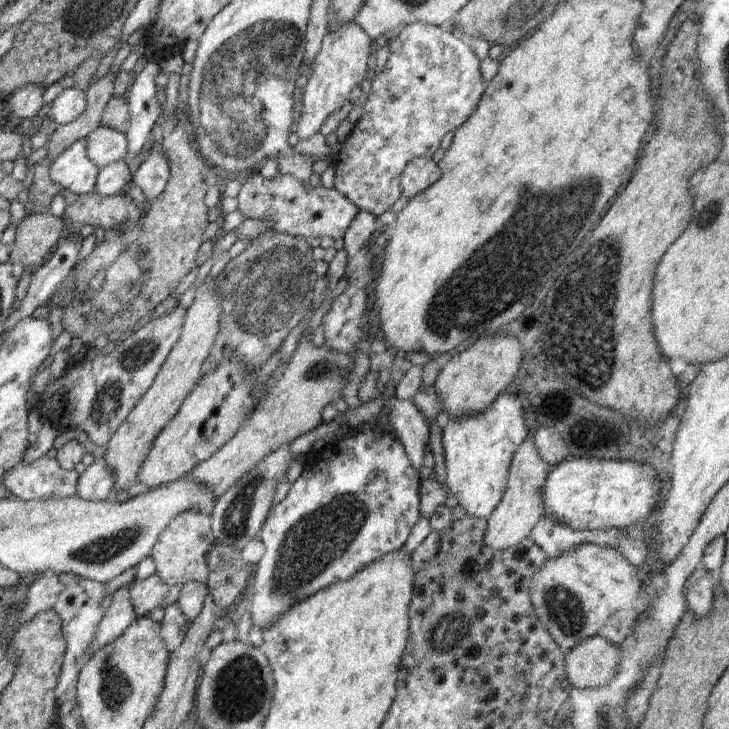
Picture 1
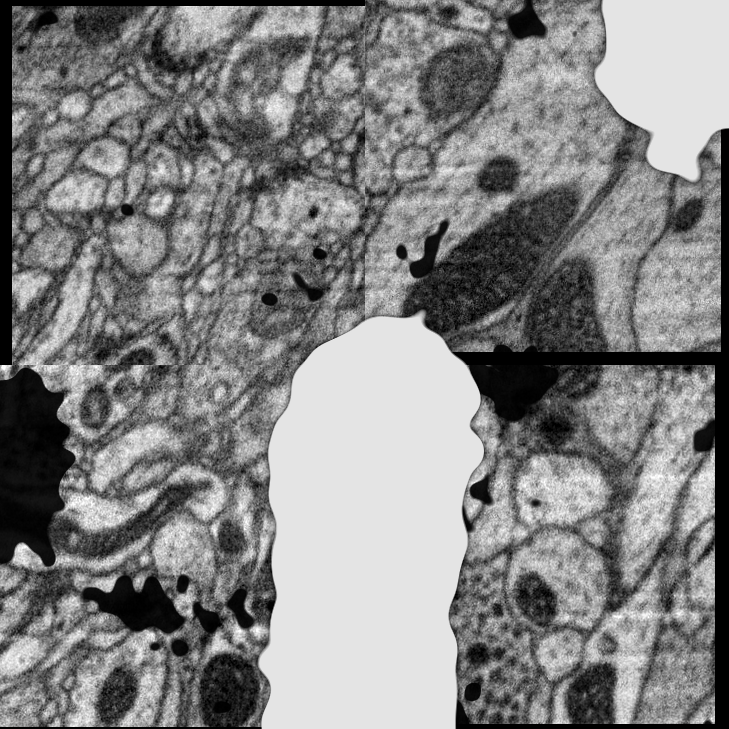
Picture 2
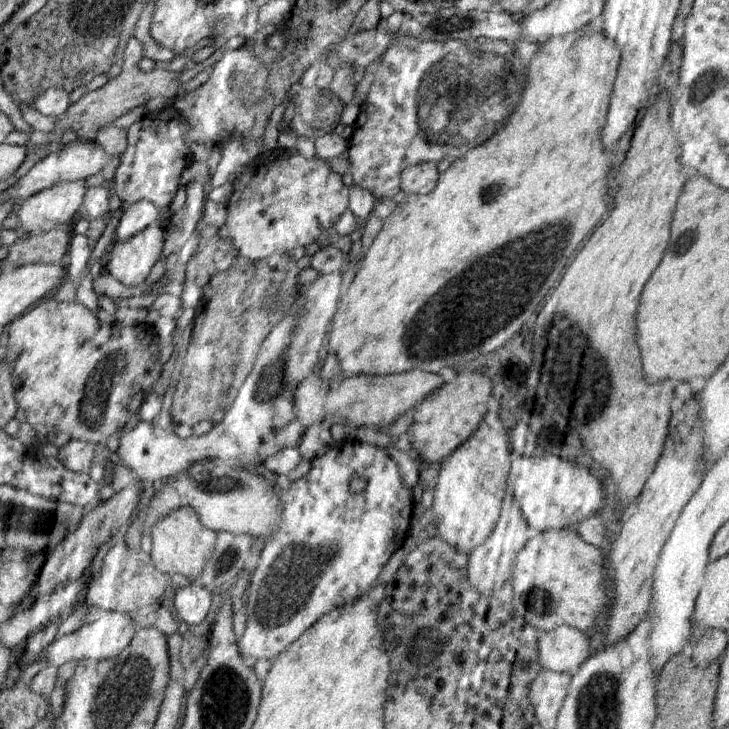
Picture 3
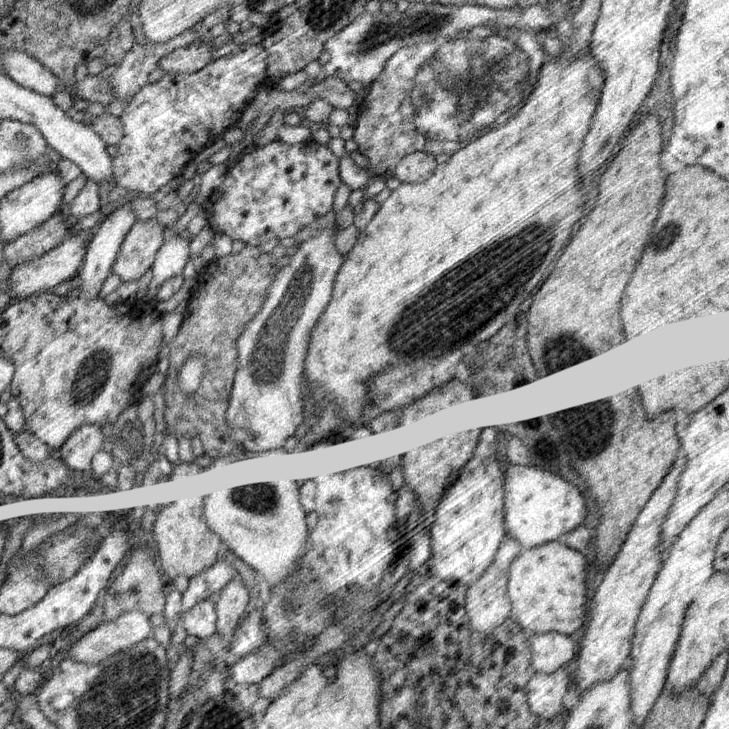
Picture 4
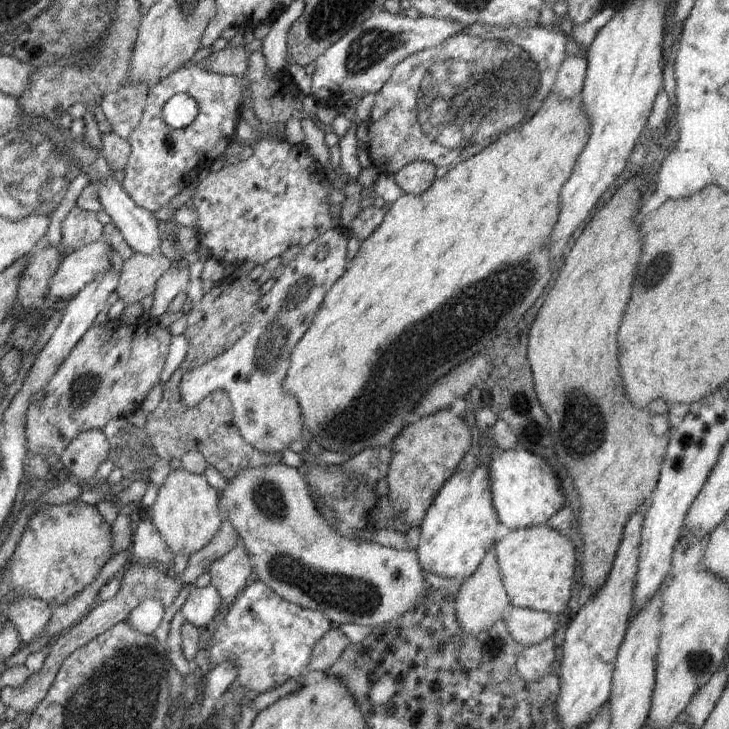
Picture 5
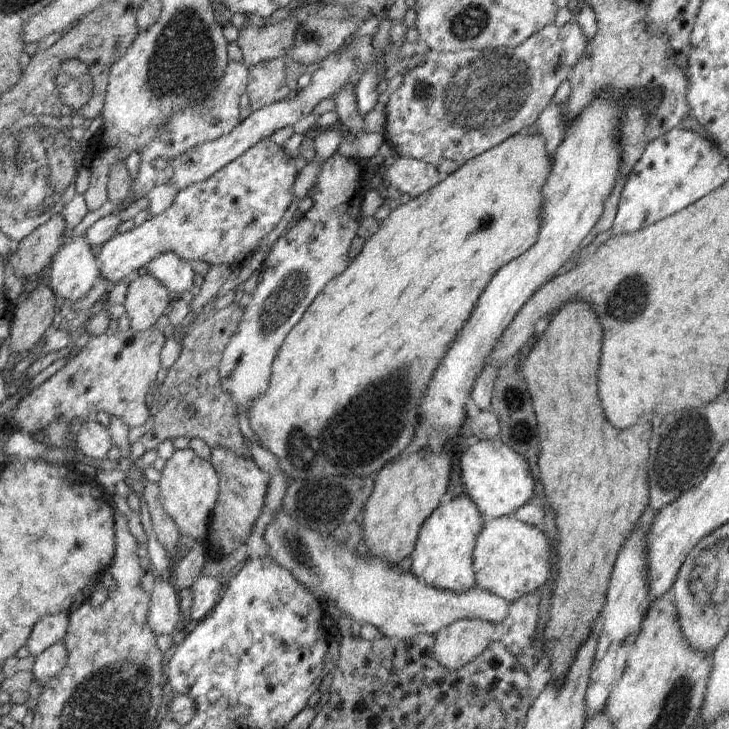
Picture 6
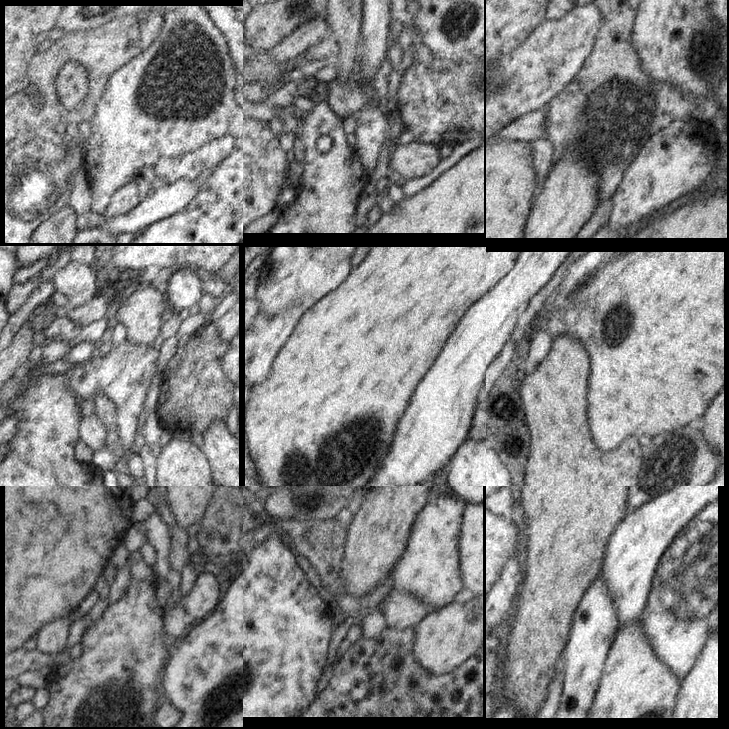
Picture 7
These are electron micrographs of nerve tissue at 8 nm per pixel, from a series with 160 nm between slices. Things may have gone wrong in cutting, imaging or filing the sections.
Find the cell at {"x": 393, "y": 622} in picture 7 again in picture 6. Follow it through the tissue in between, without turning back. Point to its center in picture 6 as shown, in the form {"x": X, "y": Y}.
{"x": 369, "y": 589}

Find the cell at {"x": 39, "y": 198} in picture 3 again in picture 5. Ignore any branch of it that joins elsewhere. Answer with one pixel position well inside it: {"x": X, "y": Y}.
{"x": 10, "y": 241}

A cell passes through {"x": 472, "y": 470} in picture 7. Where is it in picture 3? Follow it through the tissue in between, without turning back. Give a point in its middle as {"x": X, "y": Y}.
{"x": 552, "y": 493}

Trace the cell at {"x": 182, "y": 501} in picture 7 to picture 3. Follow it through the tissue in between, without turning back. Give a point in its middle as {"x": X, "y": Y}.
{"x": 181, "y": 546}

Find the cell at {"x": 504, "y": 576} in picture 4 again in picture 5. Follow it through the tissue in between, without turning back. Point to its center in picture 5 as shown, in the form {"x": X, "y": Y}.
{"x": 482, "y": 601}

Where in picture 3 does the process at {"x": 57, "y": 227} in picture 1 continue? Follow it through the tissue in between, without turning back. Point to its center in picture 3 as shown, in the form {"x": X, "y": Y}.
{"x": 50, "y": 247}

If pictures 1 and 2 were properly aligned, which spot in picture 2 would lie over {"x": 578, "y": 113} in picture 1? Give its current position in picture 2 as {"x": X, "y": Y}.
{"x": 570, "y": 100}

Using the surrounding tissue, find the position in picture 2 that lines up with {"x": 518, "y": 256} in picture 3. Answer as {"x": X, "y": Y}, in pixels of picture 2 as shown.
{"x": 510, "y": 243}

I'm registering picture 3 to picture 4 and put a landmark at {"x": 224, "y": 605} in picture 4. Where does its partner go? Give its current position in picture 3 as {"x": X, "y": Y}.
{"x": 221, "y": 594}

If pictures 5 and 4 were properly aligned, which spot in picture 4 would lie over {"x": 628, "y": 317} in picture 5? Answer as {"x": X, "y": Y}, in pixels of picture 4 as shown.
{"x": 623, "y": 297}

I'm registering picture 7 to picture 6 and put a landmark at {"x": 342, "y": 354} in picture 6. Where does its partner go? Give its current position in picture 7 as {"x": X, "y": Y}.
{"x": 344, "y": 358}

